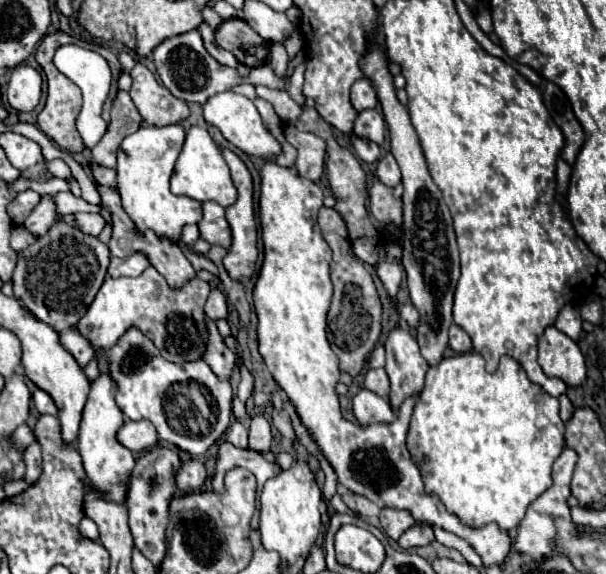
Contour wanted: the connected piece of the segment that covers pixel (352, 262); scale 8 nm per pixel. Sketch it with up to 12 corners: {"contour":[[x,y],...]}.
{"contour":[[335,209],[317,225],[333,251],[327,325],[357,377],[381,335],[375,283]]}

